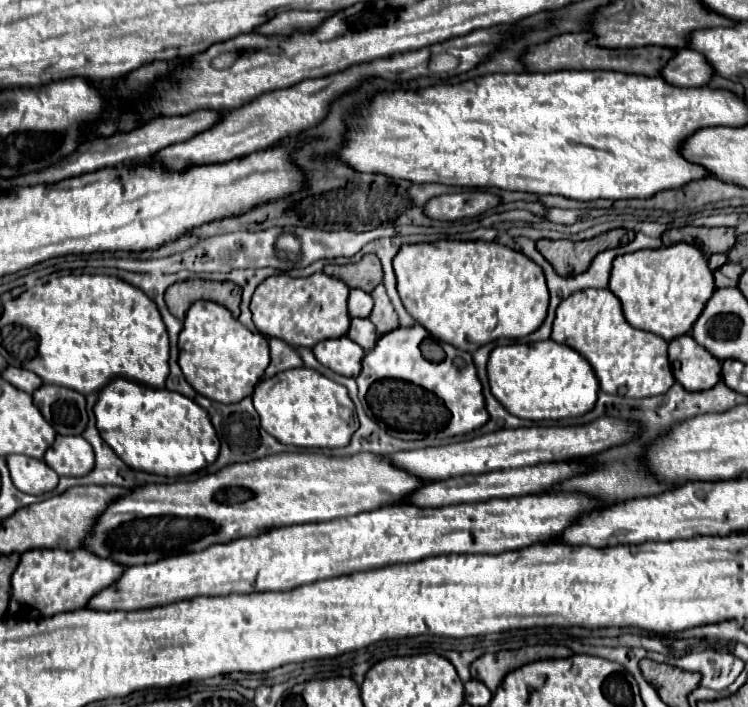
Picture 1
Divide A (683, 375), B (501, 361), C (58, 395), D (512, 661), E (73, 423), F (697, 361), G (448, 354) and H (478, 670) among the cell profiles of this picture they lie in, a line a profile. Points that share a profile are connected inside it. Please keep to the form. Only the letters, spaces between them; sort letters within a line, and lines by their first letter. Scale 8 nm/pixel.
A F
B
C E
D H
G

